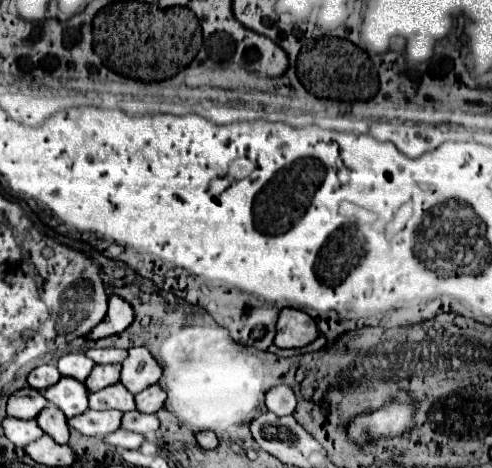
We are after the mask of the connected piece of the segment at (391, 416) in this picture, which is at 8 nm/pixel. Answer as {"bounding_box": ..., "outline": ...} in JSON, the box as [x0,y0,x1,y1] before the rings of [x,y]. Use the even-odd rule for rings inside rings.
{"bounding_box":[347,392,415,444],"outline":[[[401,392],[389,406],[369,416],[353,418],[347,430],[355,444],[365,442],[369,436],[397,436],[415,428],[413,414],[415,406],[411,404],[411,398],[405,392]]]}

